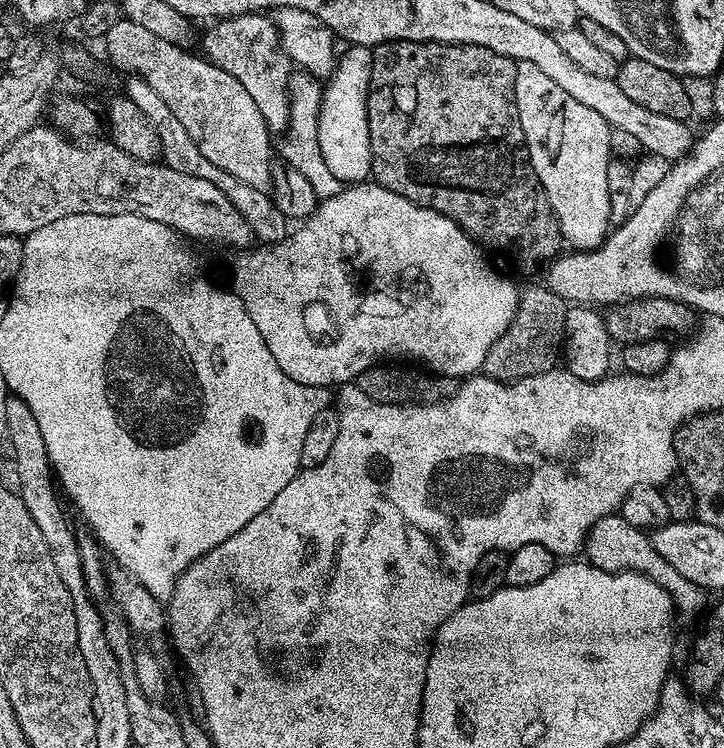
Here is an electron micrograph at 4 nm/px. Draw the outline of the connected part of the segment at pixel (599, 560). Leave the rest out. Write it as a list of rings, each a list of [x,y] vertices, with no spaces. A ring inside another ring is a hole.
[[[618,514],[594,522],[584,540],[582,552],[583,555],[588,555],[585,556],[587,563],[593,564],[598,570],[637,572],[658,582],[658,586],[662,586],[662,590],[670,594],[672,607],[679,615],[681,612],[684,616],[696,616],[704,608],[705,589],[690,582],[690,578],[682,578],[682,574],[678,574],[678,570],[674,570],[674,566],[670,566],[670,562],[666,562],[666,558],[662,558],[658,550],[654,550],[649,533],[645,529],[630,526],[630,522],[626,522],[626,518]]]

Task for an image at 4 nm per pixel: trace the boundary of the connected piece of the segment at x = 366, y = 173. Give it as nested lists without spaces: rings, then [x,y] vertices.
[[[351,45],[352,52],[343,53],[331,76],[327,77],[320,98],[320,125],[318,146],[326,167],[334,178],[345,182],[364,182],[370,176],[368,154],[368,74],[370,52],[362,45]]]

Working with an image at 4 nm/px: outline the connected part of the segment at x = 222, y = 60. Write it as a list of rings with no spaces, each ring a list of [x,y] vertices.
[[[259,11],[243,16],[217,19],[212,29],[204,36],[203,55],[214,66],[218,66],[242,84],[246,94],[254,100],[254,106],[262,112],[262,118],[273,133],[283,133],[288,127],[288,80],[294,65],[284,53],[280,33],[275,23]]]

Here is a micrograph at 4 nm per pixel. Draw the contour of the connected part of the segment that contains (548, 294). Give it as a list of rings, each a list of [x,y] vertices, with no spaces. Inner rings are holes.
[[[547,286],[523,289],[520,292],[520,305],[516,307],[510,326],[494,342],[490,354],[486,354],[483,375],[491,380],[515,382],[522,378],[540,376],[543,372],[557,367],[564,347],[568,308],[569,305]]]

